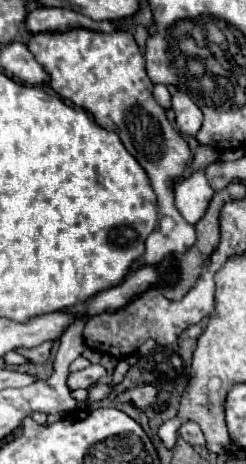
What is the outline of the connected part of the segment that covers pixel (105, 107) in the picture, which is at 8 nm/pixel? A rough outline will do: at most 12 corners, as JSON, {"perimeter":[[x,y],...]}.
{"perimeter":[[128,32],[32,34],[50,88],[120,136],[158,196],[142,264],[196,232],[174,204],[190,146]]}

